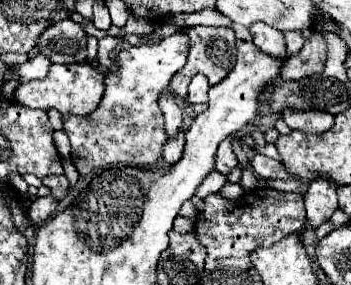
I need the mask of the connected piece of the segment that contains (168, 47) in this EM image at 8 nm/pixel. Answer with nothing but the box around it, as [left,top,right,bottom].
[64,32,190,176]

